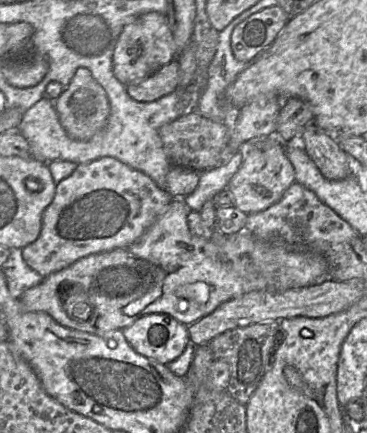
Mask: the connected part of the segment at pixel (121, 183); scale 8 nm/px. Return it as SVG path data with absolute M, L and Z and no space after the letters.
M112 157L79 164L73 173L56 184L52 202L42 213L38 238L22 248L25 263L42 277L60 271L77 260L96 253L128 246L137 241L164 212L173 197L143 172Z

